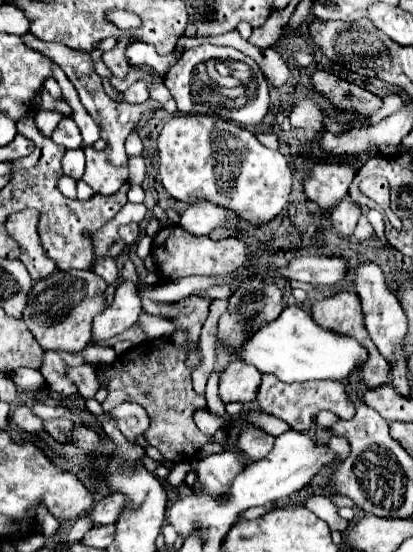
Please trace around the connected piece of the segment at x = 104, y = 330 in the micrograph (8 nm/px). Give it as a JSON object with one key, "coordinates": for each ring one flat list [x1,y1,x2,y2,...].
{"coordinates":[[123,281,116,294,112,306,108,306,102,314,96,316,96,326,92,328,94,342,106,342,112,336,134,326,138,316,142,314,140,298,136,296,136,284]]}

